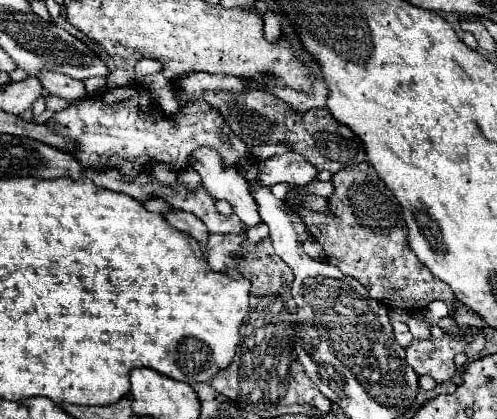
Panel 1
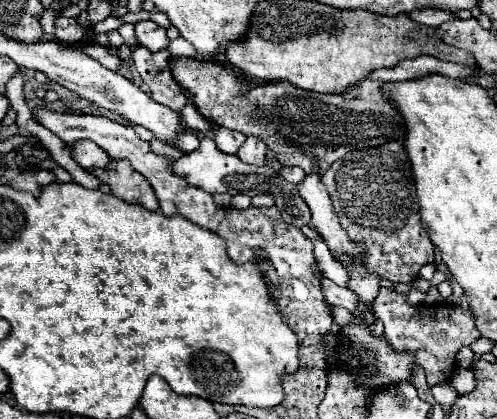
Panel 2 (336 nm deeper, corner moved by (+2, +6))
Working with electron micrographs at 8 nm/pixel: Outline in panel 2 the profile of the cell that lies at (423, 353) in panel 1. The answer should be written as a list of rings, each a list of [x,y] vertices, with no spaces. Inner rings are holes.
[[[380,288],[374,304],[372,304],[376,316],[384,324],[384,338],[392,348],[400,354],[412,354],[416,358],[416,364],[420,364],[426,372],[428,386],[444,384],[452,376],[456,368],[456,352],[462,346],[470,346],[474,340],[480,338],[480,332],[474,326],[474,318],[470,312],[464,312],[460,306],[452,304],[418,304],[410,306],[406,296],[396,294],[394,290]]]

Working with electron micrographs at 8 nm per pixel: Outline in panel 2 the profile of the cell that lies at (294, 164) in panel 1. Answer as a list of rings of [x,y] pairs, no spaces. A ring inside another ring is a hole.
[[[246,138],[244,146],[238,152],[238,158],[246,164],[254,164],[254,166],[264,166],[266,164],[266,144],[260,138]]]

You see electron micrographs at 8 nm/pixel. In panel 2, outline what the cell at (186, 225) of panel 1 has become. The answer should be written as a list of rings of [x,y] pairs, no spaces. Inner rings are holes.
[[[112,160],[110,168],[94,168],[92,174],[96,174],[100,182],[108,184],[112,188],[112,194],[120,200],[140,204],[148,210],[160,208],[150,182],[140,172],[130,168],[126,160]]]

